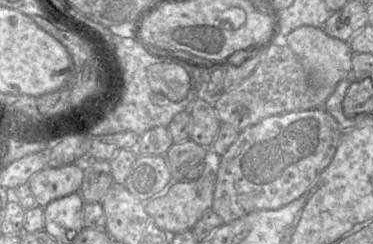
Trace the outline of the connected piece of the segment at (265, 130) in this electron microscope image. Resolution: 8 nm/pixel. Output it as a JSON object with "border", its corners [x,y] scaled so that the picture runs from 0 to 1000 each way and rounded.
{"border":[[[866,439],[718,475],[660,520],[590,643],[574,643],[576,775],[566,857],[601,914],[716,857],[745,857],[804,811],[885,672],[920,533]]]}

